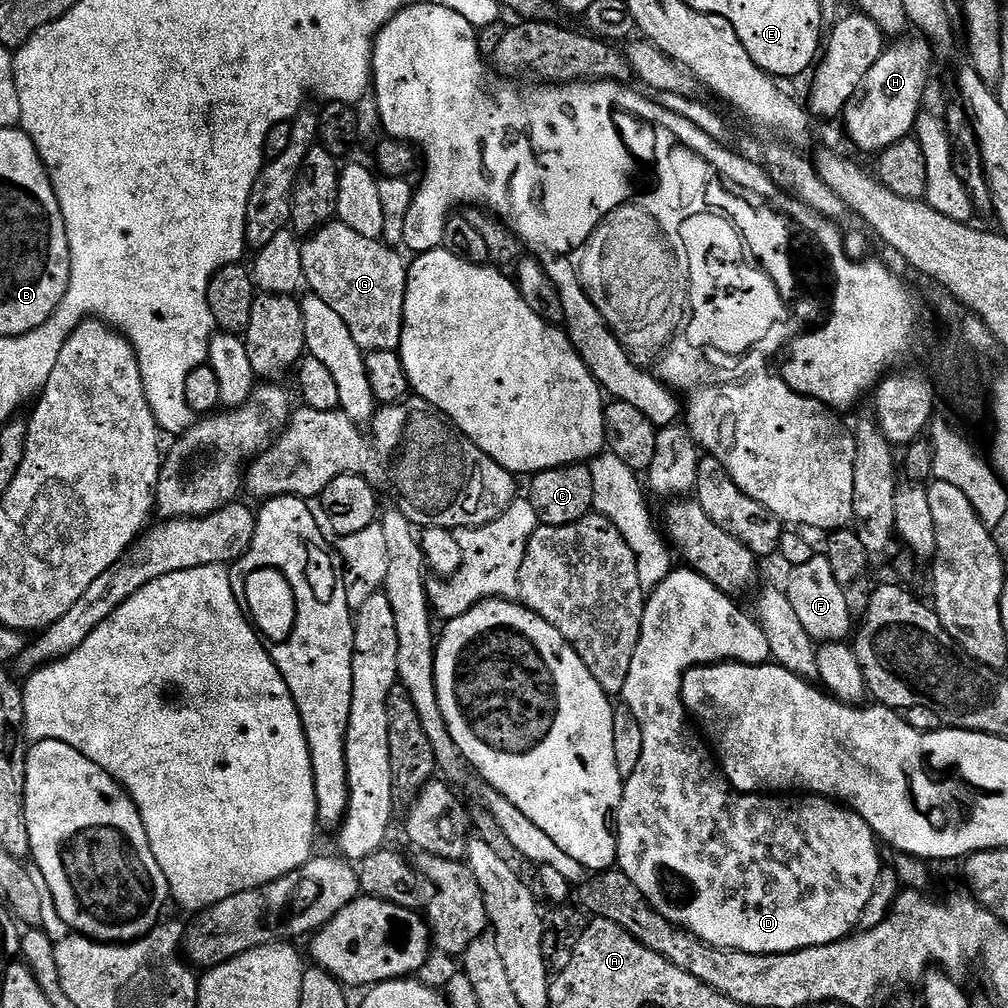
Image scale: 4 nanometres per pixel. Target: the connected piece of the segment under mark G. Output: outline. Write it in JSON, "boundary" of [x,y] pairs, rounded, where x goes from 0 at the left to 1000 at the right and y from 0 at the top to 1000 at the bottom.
{"boundary":[[[326,220],[320,226],[313,227],[301,239],[300,242],[300,268],[302,269],[302,282],[307,286],[309,293],[319,296],[319,300],[325,301],[334,312],[335,315],[339,315],[339,319],[343,319],[343,323],[347,326],[347,332],[351,334],[351,339],[355,339],[355,343],[360,345],[362,350],[374,349],[375,347],[383,347],[384,349],[392,349],[396,346],[397,336],[399,335],[399,323],[401,322],[401,301],[403,300],[403,284],[405,283],[405,262],[396,254],[392,245],[386,244],[376,237],[368,238],[355,232],[352,228],[347,228],[346,224],[338,220]]]}

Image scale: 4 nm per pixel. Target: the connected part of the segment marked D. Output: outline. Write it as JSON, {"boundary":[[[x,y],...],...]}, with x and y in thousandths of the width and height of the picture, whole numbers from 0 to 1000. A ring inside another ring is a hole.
{"boundary":[[[675,562],[666,566],[664,571],[640,594],[637,625],[633,633],[633,641],[629,641],[629,654],[625,656],[625,669],[621,672],[621,681],[617,688],[617,698],[628,706],[629,712],[636,718],[637,750],[629,766],[619,774],[617,796],[614,804],[611,805],[609,820],[613,861],[640,889],[644,899],[653,907],[657,907],[657,911],[661,911],[672,921],[680,921],[681,924],[688,925],[694,933],[707,937],[709,940],[723,940],[749,948],[791,944],[797,940],[814,940],[836,933],[850,924],[856,904],[860,901],[863,889],[867,887],[867,877],[875,860],[874,838],[864,819],[851,807],[830,795],[805,788],[743,788],[730,785],[719,772],[707,743],[700,737],[699,731],[685,717],[685,711],[679,702],[679,694],[675,690],[679,668],[697,659],[719,657],[761,659],[766,655],[764,637],[760,637],[760,629],[754,623],[754,616],[743,608],[742,612],[726,595],[729,594],[723,588],[708,581],[696,569],[688,567],[682,562]]]}

